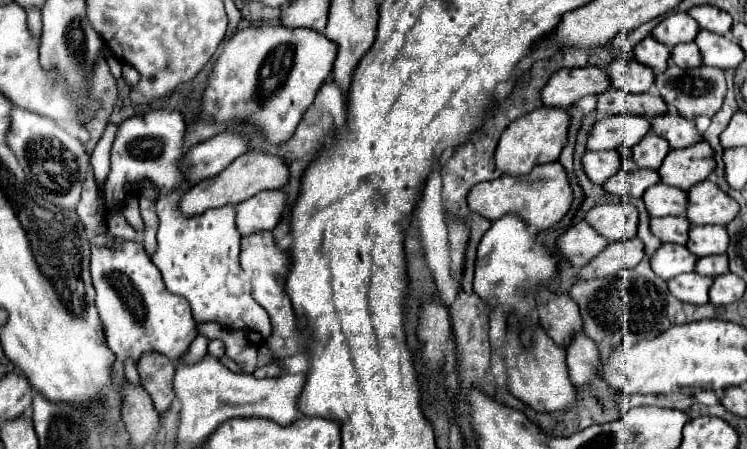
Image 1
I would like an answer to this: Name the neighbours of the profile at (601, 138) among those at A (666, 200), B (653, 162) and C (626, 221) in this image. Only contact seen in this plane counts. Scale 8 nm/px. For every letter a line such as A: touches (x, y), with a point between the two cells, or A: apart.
A: apart
B: touches (635, 144)
C: apart

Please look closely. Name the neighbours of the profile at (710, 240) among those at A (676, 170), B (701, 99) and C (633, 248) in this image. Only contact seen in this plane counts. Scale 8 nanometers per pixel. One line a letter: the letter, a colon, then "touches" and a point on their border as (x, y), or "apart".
A: apart
B: apart
C: apart

